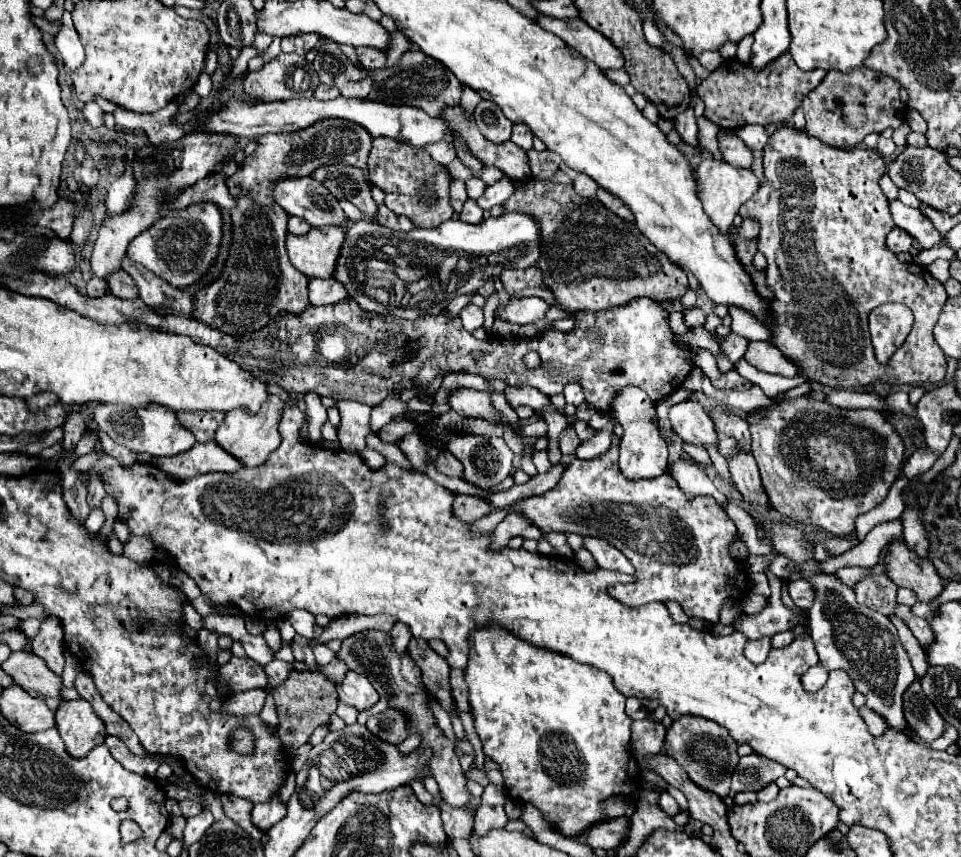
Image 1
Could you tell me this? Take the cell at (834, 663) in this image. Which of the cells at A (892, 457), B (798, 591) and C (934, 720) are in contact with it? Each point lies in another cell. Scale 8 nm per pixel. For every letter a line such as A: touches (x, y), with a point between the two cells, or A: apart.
A: touches (762, 481)
B: touches (812, 592)
C: touches (903, 702)

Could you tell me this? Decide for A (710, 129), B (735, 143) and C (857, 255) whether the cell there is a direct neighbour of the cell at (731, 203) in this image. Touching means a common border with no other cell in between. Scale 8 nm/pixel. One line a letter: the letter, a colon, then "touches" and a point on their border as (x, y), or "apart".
A: touches (716, 159)
B: touches (735, 165)
C: touches (749, 198)

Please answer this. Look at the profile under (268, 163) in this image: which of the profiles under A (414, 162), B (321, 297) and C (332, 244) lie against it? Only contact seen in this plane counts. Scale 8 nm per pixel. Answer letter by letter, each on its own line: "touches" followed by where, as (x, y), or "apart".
A: touches (367, 161)
B: touches (308, 293)
C: touches (291, 261)

